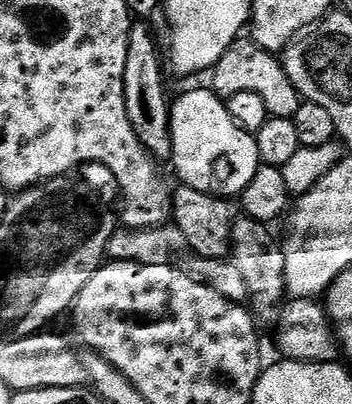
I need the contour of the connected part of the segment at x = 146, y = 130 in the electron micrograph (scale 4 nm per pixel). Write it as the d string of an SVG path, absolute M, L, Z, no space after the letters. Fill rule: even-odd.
M139 20L132 25L129 32L129 56L125 60L125 112L129 112L129 124L137 132L137 140L150 152L156 162L163 164L171 157L173 140L171 139L171 102L167 90L163 87L163 62L159 59L159 46L155 43L156 31L146 21Z

